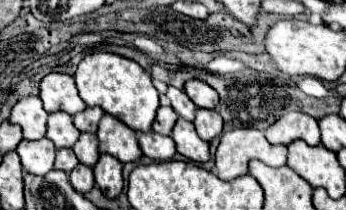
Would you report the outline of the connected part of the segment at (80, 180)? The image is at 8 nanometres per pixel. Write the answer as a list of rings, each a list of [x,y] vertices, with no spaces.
[[[78,164],[72,172],[70,172],[70,184],[78,190],[78,192],[88,192],[94,186],[94,172],[90,166]]]

